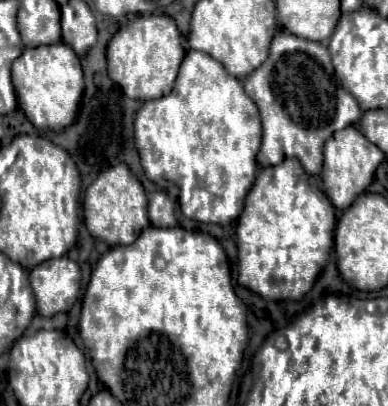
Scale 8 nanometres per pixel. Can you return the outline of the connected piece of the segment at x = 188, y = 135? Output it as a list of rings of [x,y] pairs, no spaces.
[[[187,51],[183,63],[181,63],[181,71],[177,75],[177,81],[175,81],[175,87],[173,91],[167,95],[167,97],[161,97],[161,99],[155,99],[155,101],[145,101],[141,105],[141,109],[137,111],[137,117],[135,117],[135,147],[139,151],[139,157],[141,157],[141,167],[147,175],[147,179],[151,181],[171,181],[179,187],[179,205],[181,205],[181,211],[185,217],[189,219],[195,219],[195,221],[201,221],[201,223],[217,223],[217,225],[223,225],[227,227],[229,223],[237,221],[237,215],[241,215],[241,207],[245,205],[245,195],[249,193],[249,187],[253,185],[253,179],[255,179],[255,173],[257,173],[257,151],[259,151],[259,143],[261,143],[261,119],[259,119],[259,111],[257,111],[257,105],[253,103],[253,99],[249,99],[249,95],[245,95],[245,89],[241,85],[239,79],[227,75],[225,67],[215,61],[211,55],[203,53],[203,51]]]

